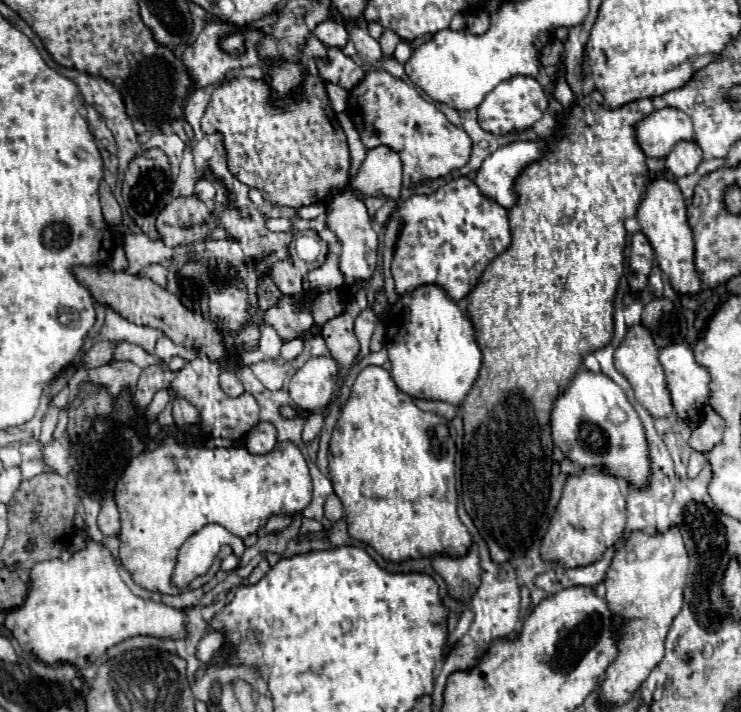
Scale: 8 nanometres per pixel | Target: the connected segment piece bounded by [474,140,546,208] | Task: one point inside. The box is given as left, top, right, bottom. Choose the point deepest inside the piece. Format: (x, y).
(495, 179)

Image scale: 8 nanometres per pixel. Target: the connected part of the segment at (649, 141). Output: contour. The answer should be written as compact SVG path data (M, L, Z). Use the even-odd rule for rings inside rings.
M664 108L646 116L636 126L636 138L646 156L666 158L676 142L694 140L694 128L692 120L684 112L676 108Z

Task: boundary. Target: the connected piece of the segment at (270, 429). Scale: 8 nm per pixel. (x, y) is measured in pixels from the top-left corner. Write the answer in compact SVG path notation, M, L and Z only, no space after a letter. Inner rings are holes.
M258 422L246 436L246 448L252 454L268 454L276 446L276 428L270 422Z

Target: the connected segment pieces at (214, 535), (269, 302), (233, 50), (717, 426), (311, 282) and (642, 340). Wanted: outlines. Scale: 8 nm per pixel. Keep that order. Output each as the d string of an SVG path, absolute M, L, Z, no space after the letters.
M208 524L202 530L198 530L196 534L192 534L192 538L188 538L188 542L184 542L184 546L180 548L172 584L186 588L194 578L206 574L212 560L216 558L218 550L224 544L232 546L234 556L240 558L244 554L242 538L230 534L220 524Z
M260 276L258 278L258 288L256 288L256 306L266 312L268 308L272 308L278 302L280 290L274 286L274 282L268 276Z
M238 32L238 34L234 34L234 36L224 38L224 40L222 40L222 48L224 48L228 54L232 54L232 56L242 54L242 52L244 52L244 38L242 38L242 34Z
M706 406L704 420L700 422L700 426L696 426L692 430L690 448L706 454L708 450L712 450L722 440L722 432L724 432L724 420L710 406Z
M330 252L326 262L306 276L306 288L304 290L306 292L312 292L312 290L324 292L330 288L340 288L342 284L344 284L344 276L338 270L338 256L334 252Z
M634 324L634 326L628 328L628 334L624 336L624 342L620 342L620 346L616 348L614 360L616 360L616 370L620 370L620 374L624 374L628 378L628 382L632 384L636 400L654 418L666 418L672 412L672 402L670 402L670 394L668 394L668 388L666 388L664 370L658 362L656 344L642 324Z

